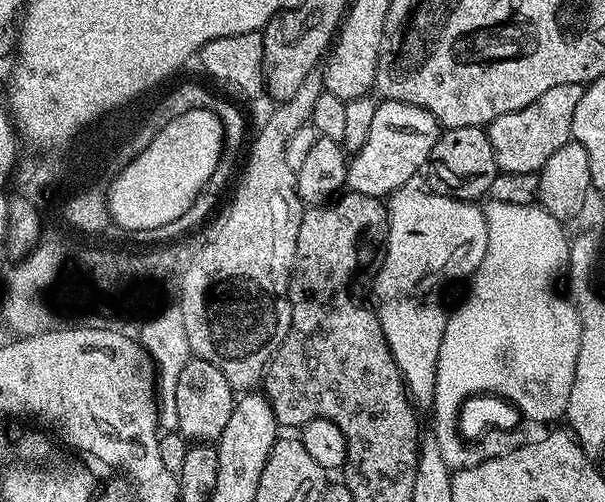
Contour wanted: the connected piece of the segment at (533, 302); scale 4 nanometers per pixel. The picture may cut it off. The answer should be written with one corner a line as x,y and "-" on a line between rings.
490,200
485,205
486,225
488,226
488,248
484,250
484,258
480,266
475,270
473,276
469,277
468,285
470,289
466,292
466,297
462,300
462,305
458,309
449,313
446,321
444,336
440,342
440,354
436,358
436,386
434,387
434,432
432,438
440,446
440,454
444,454
444,462
452,470
461,470
467,467
468,453
464,450
462,439
458,436
458,427
454,420
455,411
460,410
460,406
470,396
502,396
506,400
511,400
517,406
519,413
530,420
535,420
538,424
550,424
553,420
561,421
566,415
568,398
572,390
572,382
576,374
576,358
580,354
580,334
582,333
582,323
578,317
577,307
565,295
558,296
554,289
554,283
558,280
558,275
563,275
564,269
570,262
570,242
571,237
566,236
563,221
556,220
548,214
548,210
543,208
541,203
535,202
528,206
512,206
509,202
496,202

